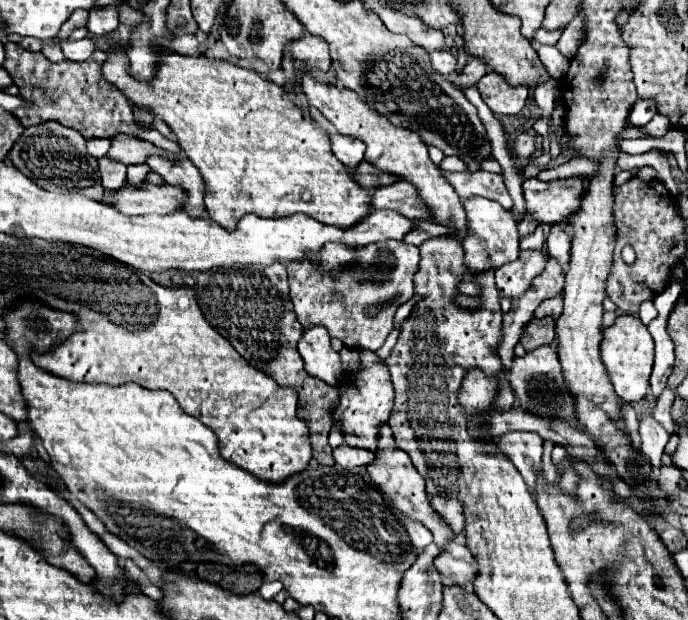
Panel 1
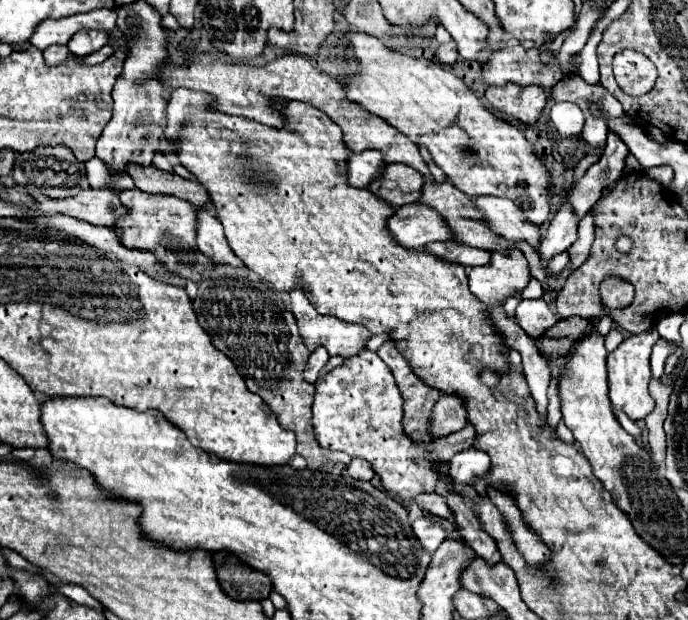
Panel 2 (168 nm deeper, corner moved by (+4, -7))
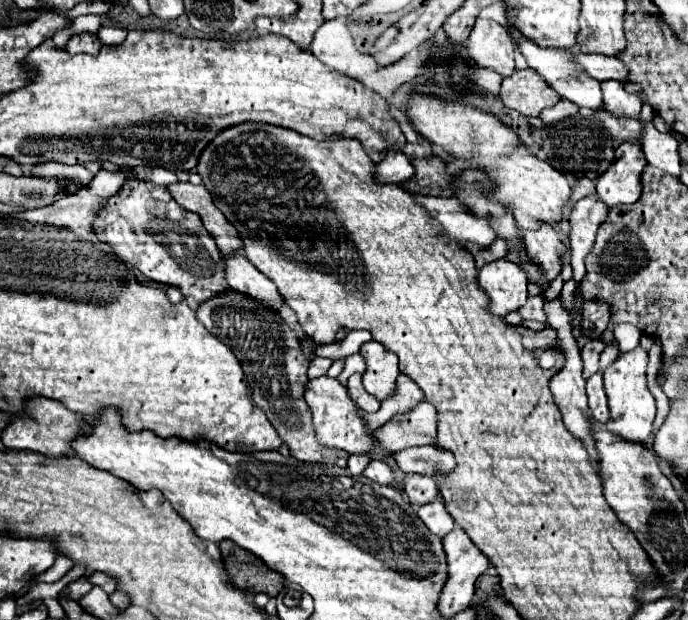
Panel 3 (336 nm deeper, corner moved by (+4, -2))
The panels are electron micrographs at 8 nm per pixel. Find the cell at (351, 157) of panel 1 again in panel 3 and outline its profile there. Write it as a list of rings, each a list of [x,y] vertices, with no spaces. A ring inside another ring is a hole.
[[[400,149],[388,151],[386,159],[376,165],[376,177],[384,183],[404,183],[414,177],[414,165]]]

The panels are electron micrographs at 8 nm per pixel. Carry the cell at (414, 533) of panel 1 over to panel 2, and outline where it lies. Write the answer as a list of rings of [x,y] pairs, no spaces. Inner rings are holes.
[[[418,518],[418,520],[412,524],[412,530],[414,530],[416,538],[420,540],[422,548],[424,548],[426,552],[430,552],[430,554],[432,554],[432,550],[436,550],[436,548],[446,540],[444,530],[442,530],[438,524],[428,522],[426,518]]]

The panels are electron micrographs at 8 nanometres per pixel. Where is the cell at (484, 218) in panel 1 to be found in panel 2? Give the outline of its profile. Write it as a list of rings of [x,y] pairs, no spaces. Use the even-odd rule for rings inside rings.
[[[518,248],[490,252],[490,262],[484,266],[466,268],[472,294],[486,306],[502,304],[514,290],[528,284],[528,262]]]

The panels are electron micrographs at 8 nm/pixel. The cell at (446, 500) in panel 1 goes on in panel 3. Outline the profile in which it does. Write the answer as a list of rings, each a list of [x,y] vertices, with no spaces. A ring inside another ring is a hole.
[[[404,475],[404,493],[412,505],[426,505],[438,499],[436,479],[428,475]]]

